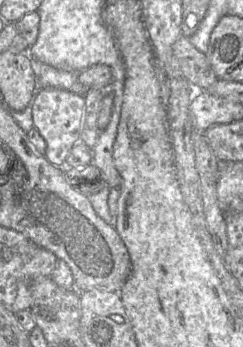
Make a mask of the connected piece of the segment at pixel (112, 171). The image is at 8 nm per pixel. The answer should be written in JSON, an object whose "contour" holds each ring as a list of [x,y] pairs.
{"contour":[[[113,86],[113,94],[114,102],[111,120],[106,129],[99,133],[97,143],[92,149],[92,163],[100,170],[104,180],[107,183],[107,188],[110,189],[121,183],[121,176],[113,161],[113,146],[118,133],[118,126],[122,109],[122,105],[120,105],[120,88],[115,90],[115,86]]]}

